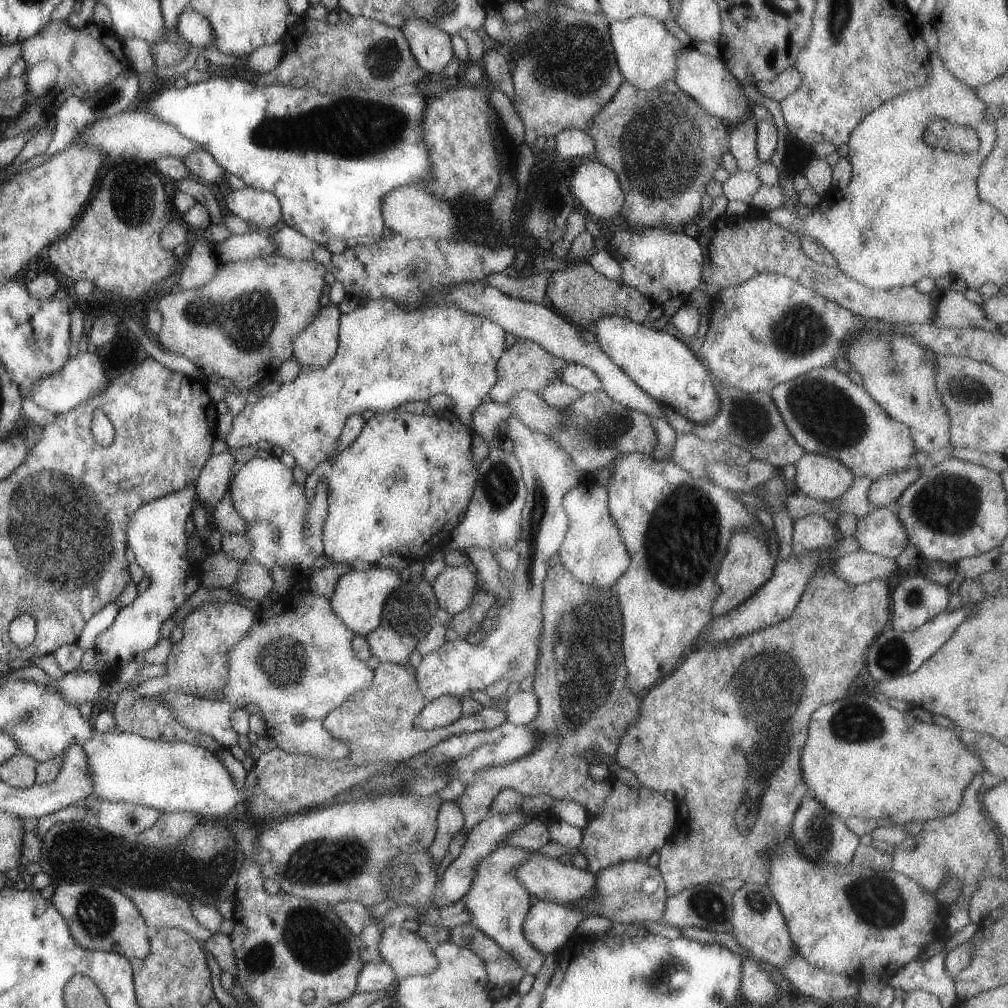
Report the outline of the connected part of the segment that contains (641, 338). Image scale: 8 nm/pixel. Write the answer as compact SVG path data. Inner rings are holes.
M618 315L603 316L599 318L599 321L594 321L591 328L587 330L595 334L595 342L612 364L620 367L644 392L656 401L662 402L662 405L678 411L695 424L710 422L719 413L720 399L712 381L713 378L710 377L711 374L694 355L694 352L678 336L675 337L671 330L663 332Z

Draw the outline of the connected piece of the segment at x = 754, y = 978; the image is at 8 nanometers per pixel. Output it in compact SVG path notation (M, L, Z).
M753 958L744 961L740 992L743 998L758 1004L771 1004L779 999L778 985L770 973L762 969L761 963Z

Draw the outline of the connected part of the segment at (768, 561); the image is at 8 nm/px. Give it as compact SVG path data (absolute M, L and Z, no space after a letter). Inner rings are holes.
M746 529L734 531L726 554L715 574L715 583L721 588L721 591L712 605L711 611L714 618L734 611L736 607L747 601L759 588L762 588L772 578L773 568L777 560L778 556L775 557L770 554L767 540L759 539Z

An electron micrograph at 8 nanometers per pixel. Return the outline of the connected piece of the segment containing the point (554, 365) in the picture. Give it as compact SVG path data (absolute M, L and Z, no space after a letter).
M519 338L508 350L505 349L502 356L498 359L498 380L489 392L489 397L492 401L506 403L520 391L535 392L542 396L546 386L561 382L561 372L569 364L568 361L554 356L534 341Z

